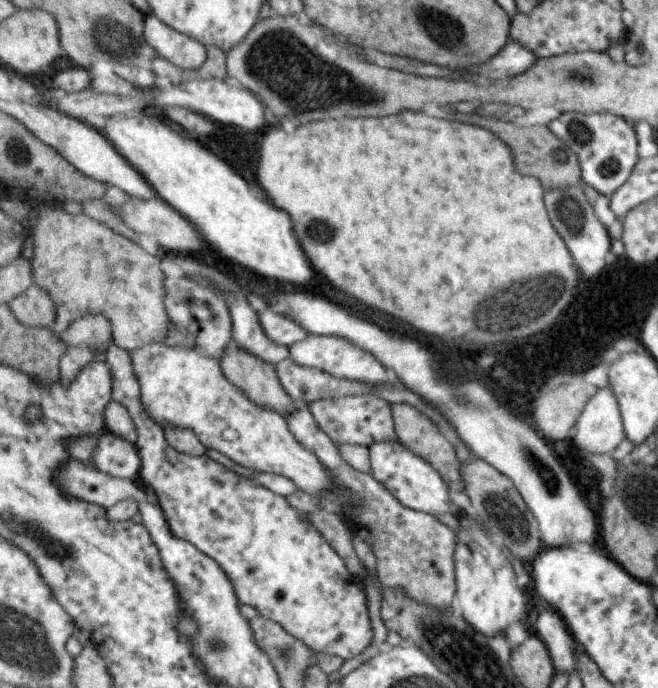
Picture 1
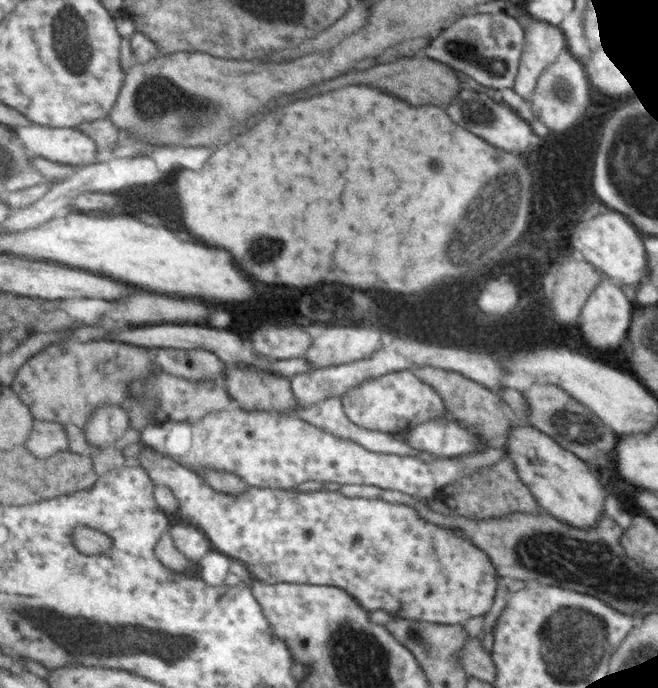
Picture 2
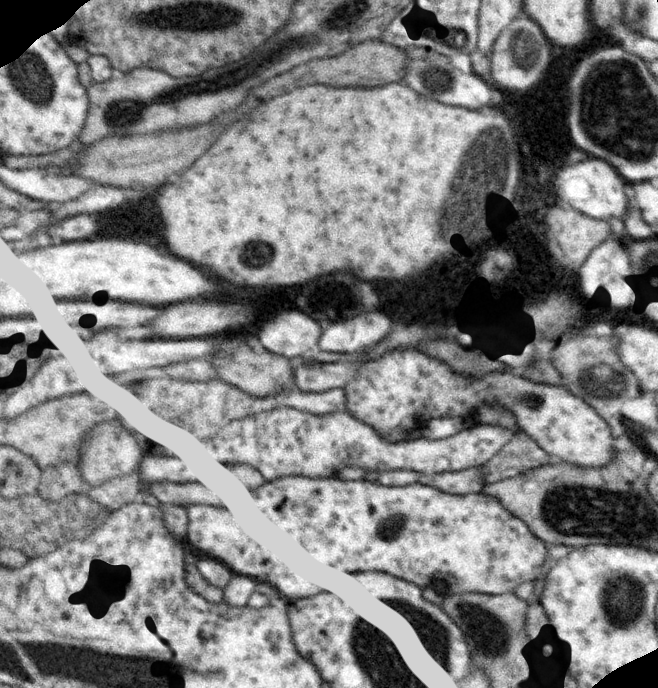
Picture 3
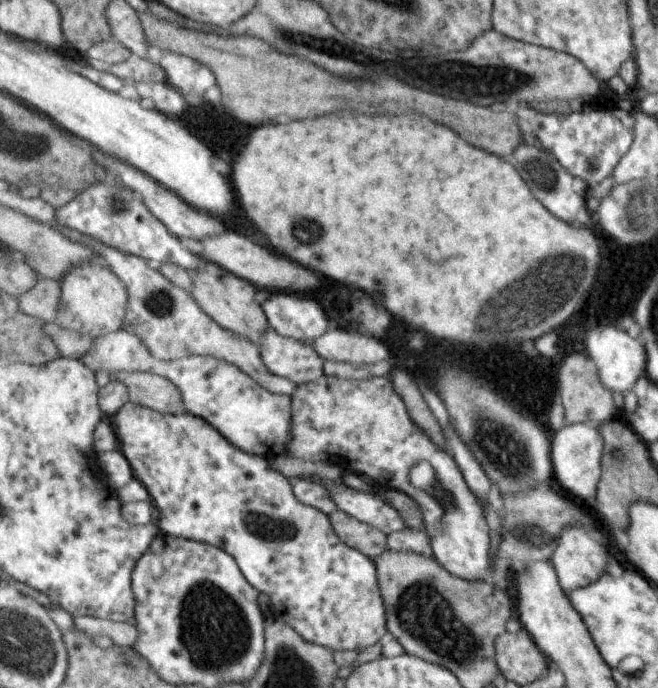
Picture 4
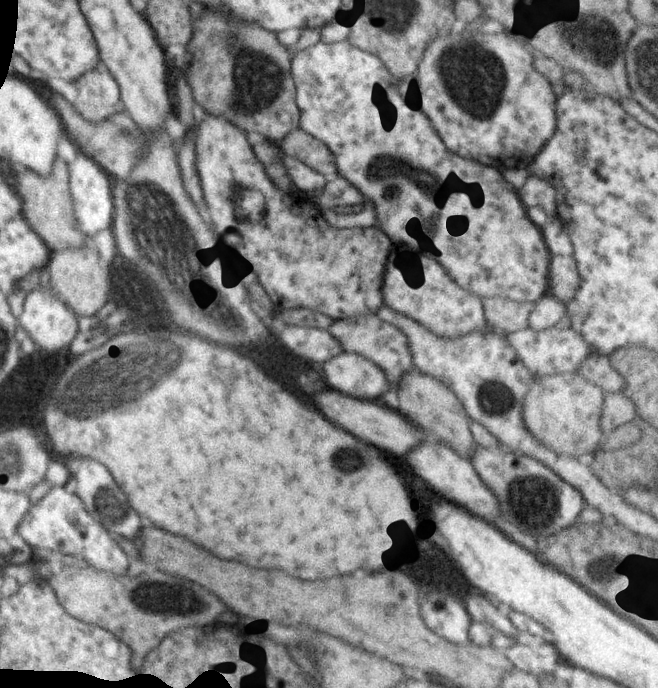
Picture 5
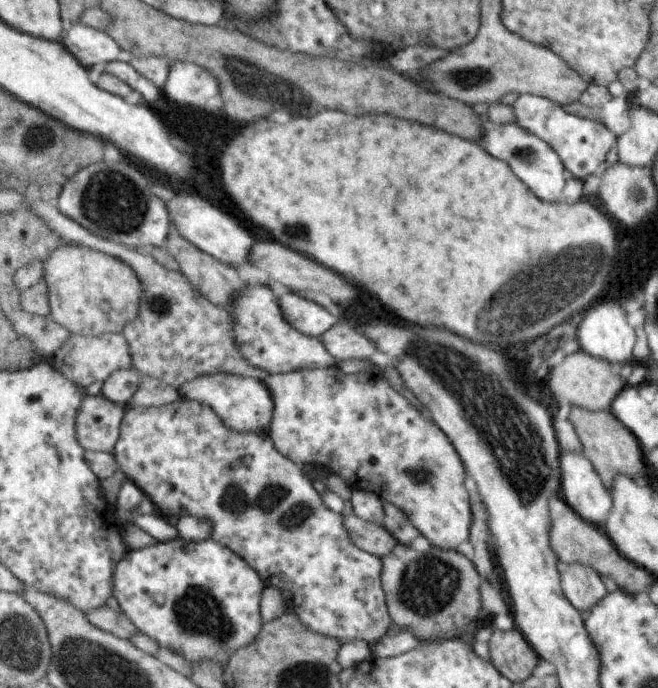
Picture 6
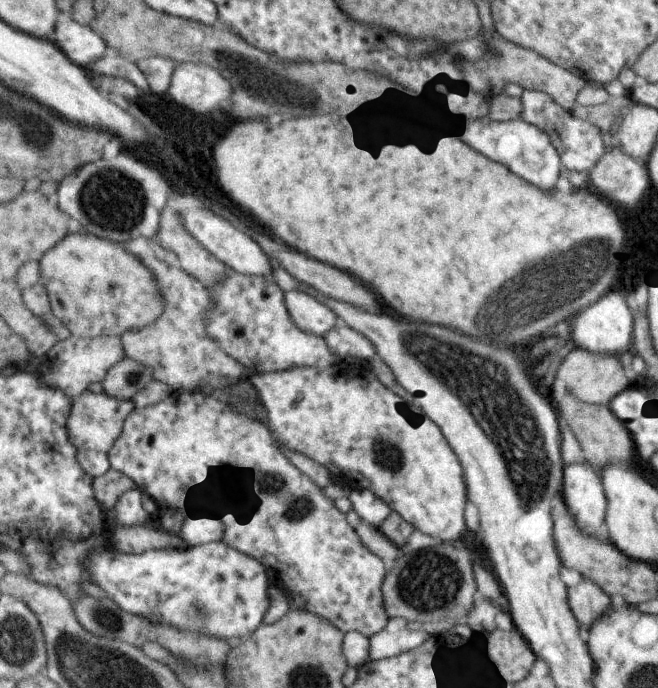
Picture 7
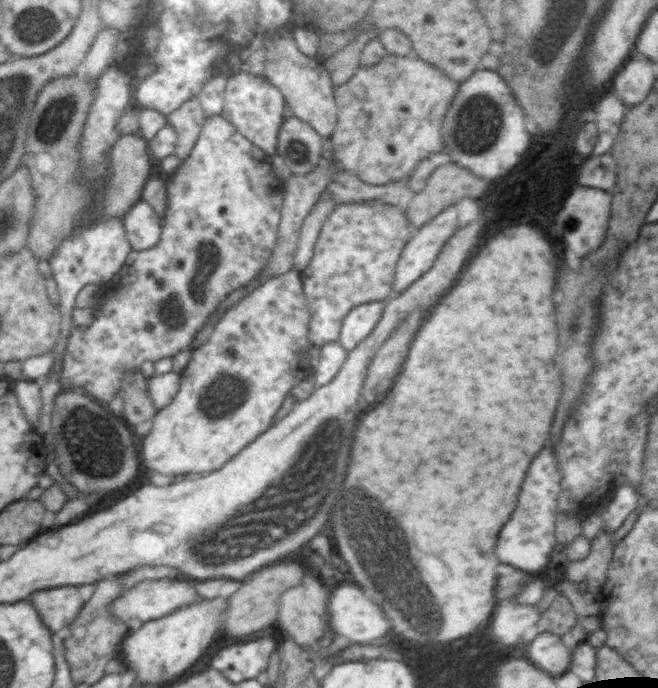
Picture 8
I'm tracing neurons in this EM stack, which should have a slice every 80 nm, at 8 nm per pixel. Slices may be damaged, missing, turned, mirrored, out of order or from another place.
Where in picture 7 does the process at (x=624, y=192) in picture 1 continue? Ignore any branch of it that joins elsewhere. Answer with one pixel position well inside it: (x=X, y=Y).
(x=641, y=124)

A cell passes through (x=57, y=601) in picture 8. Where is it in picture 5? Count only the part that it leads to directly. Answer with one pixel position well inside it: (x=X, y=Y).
(x=96, y=98)

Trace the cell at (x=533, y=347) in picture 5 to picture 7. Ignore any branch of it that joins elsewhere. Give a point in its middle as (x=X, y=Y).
(x=71, y=366)

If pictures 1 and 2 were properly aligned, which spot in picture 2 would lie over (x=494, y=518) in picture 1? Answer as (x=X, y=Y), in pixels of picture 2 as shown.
(x=553, y=429)

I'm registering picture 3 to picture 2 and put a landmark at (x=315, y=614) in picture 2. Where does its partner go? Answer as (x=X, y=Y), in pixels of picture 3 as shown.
(x=347, y=621)

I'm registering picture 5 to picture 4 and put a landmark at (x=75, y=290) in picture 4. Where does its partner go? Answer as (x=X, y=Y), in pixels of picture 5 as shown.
(x=578, y=419)

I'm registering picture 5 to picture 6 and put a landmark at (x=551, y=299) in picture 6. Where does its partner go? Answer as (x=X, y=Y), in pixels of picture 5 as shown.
(x=104, y=371)

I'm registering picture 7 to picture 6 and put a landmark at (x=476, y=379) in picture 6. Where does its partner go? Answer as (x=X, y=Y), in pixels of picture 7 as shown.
(x=476, y=379)

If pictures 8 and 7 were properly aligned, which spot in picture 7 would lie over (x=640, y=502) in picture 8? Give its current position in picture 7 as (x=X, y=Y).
(x=488, y=34)

